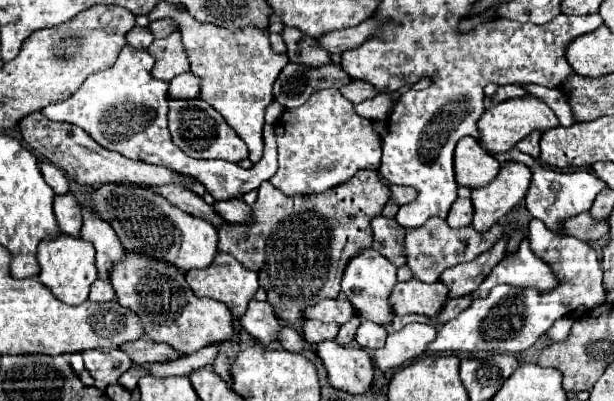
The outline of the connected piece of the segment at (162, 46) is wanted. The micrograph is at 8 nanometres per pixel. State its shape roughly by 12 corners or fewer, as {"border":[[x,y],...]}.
{"border":[[178,31],[154,39],[154,79],[170,81],[190,69]]}

